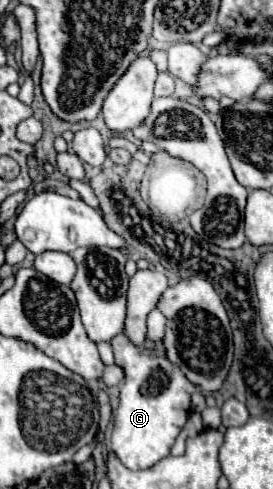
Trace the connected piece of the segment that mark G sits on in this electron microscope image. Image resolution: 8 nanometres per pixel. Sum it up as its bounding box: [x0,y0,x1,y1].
[112,334,196,470]

